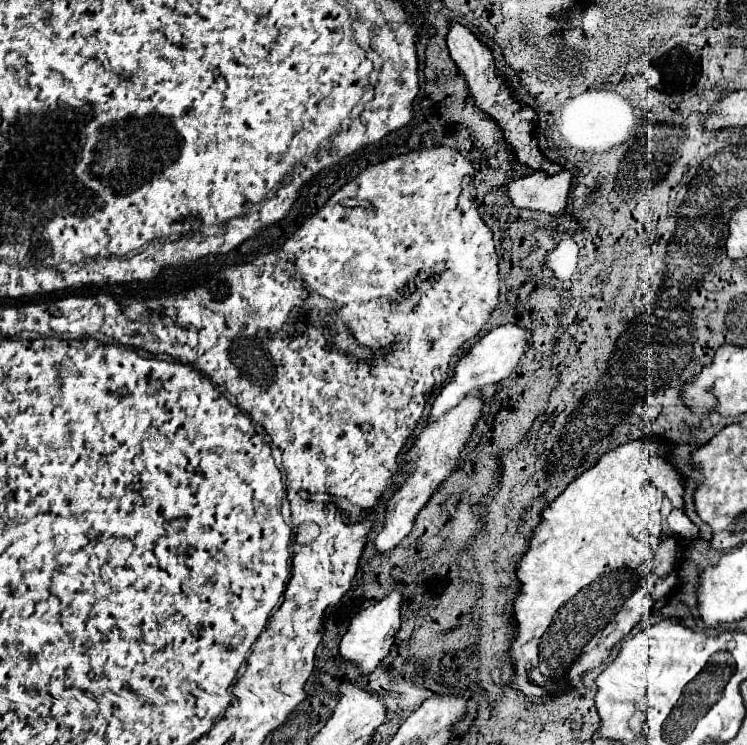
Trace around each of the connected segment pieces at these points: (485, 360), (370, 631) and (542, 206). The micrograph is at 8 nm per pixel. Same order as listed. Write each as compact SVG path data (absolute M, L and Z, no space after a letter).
M507 323L507 325L501 325L501 327L495 327L493 331L489 331L483 339L479 339L469 351L467 355L457 363L455 367L455 375L453 379L441 389L439 397L435 399L433 403L433 409L431 409L431 415L429 419L435 419L439 417L443 411L447 411L449 407L455 407L463 395L467 395L469 391L477 391L477 389L483 389L485 385L491 385L491 383L499 383L503 379L507 379L519 365L521 357L525 355L527 351L527 329L515 325L515 323Z
M391 591L387 597L381 601L375 601L371 607L359 611L349 625L349 631L341 639L339 653L343 659L353 661L359 665L361 673L371 673L391 651L395 643L395 635L401 629L401 607L403 607L403 593L401 591Z
M535 171L529 177L509 183L509 197L519 209L537 209L551 215L565 215L571 181L571 171L561 171L557 175Z

